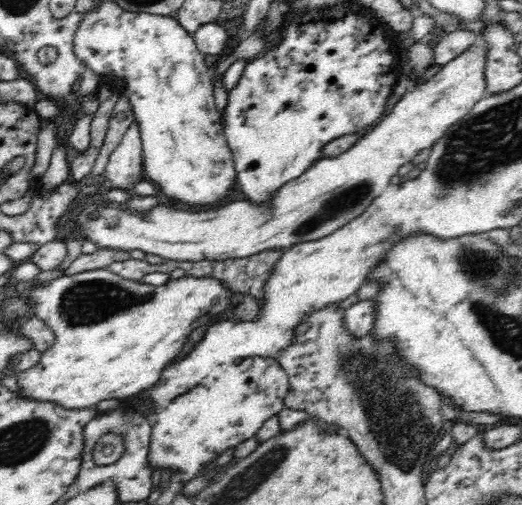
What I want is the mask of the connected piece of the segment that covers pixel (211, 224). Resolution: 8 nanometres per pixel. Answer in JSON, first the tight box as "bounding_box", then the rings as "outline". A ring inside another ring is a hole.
{"bounding_box":[71,43,488,262],"outline":[[[475,43],[471,45],[464,53],[460,53],[458,57],[454,57],[452,61],[441,65],[441,69],[437,71],[430,79],[427,81],[418,84],[416,88],[412,88],[408,90],[394,105],[393,110],[386,117],[381,118],[370,131],[366,131],[366,133],[362,134],[360,138],[357,139],[356,143],[352,145],[351,149],[348,149],[345,153],[338,155],[336,158],[323,158],[321,160],[316,160],[300,177],[293,179],[283,185],[273,193],[271,200],[267,206],[258,206],[258,204],[252,204],[252,202],[248,202],[246,200],[233,201],[228,202],[227,204],[222,204],[216,209],[208,209],[202,212],[188,212],[188,210],[174,210],[168,209],[168,207],[164,207],[164,205],[154,205],[154,207],[150,207],[150,209],[146,209],[146,211],[133,211],[131,207],[126,209],[117,209],[114,207],[104,207],[102,205],[96,203],[90,203],[90,205],[86,205],[77,215],[74,221],[72,221],[71,232],[74,235],[73,238],[82,238],[84,240],[92,241],[97,246],[97,249],[100,248],[110,248],[112,250],[120,250],[131,252],[134,249],[140,249],[146,255],[159,255],[164,260],[172,260],[172,261],[181,261],[181,262],[199,262],[204,260],[238,260],[245,257],[250,257],[256,255],[256,253],[260,253],[264,250],[271,250],[273,247],[292,247],[292,245],[296,245],[302,243],[304,241],[314,241],[316,239],[320,239],[321,237],[326,237],[331,233],[334,233],[336,229],[342,227],[342,225],[352,221],[358,215],[361,215],[364,212],[364,209],[378,197],[378,195],[382,195],[384,191],[386,191],[386,187],[390,187],[390,177],[392,175],[396,175],[398,173],[398,168],[404,163],[410,162],[421,150],[426,149],[426,147],[430,148],[444,133],[446,133],[446,129],[448,129],[454,123],[458,123],[462,117],[466,115],[480,101],[482,98],[488,97],[486,94],[486,86],[484,81],[484,73],[485,73],[485,63],[487,56],[487,46],[484,43]]]}

